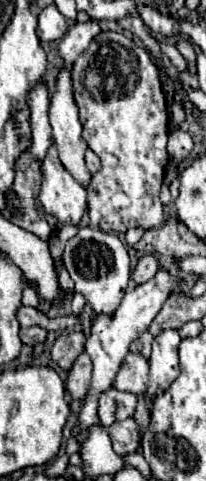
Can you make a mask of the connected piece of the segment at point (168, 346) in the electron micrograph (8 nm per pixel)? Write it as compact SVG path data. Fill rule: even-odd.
M163 330L153 340L153 352L149 358L149 390L147 396L161 394L177 376L179 376L179 360L177 346L181 336L177 330Z

